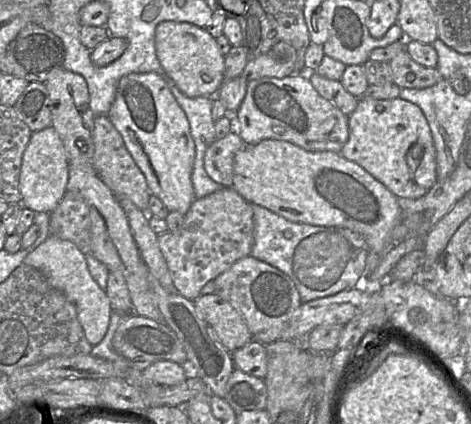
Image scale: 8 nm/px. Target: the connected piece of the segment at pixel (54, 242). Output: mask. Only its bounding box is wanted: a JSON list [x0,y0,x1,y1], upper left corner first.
[23,235,112,346]

